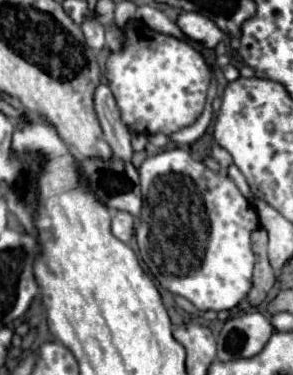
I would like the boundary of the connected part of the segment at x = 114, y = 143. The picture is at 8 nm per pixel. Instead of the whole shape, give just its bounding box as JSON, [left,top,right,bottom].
[94,85,132,161]

